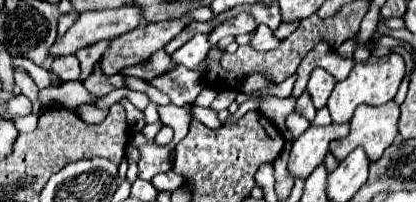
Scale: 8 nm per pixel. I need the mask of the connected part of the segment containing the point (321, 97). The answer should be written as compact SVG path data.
M315 68L315 70L311 72L309 84L307 84L307 92L309 92L311 98L313 98L315 108L323 108L323 106L327 104L327 98L329 98L329 94L331 94L335 82L337 82L337 80L335 80L329 72L325 72L323 68Z

